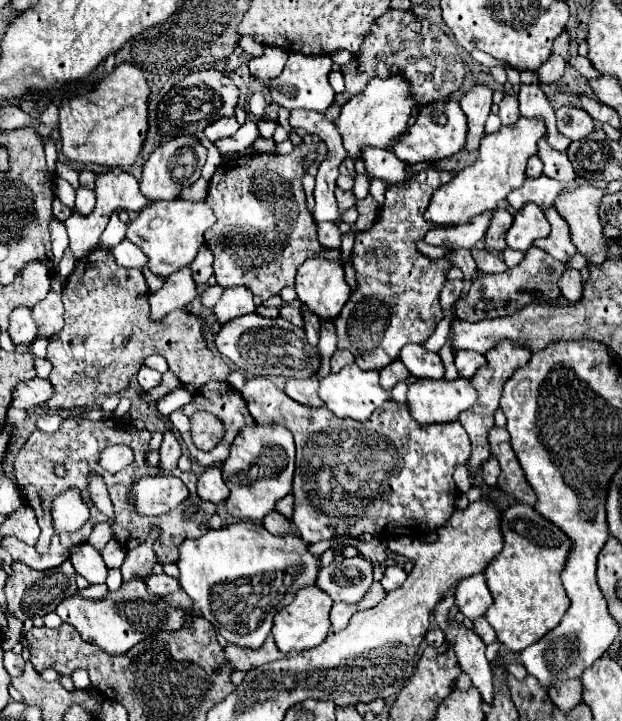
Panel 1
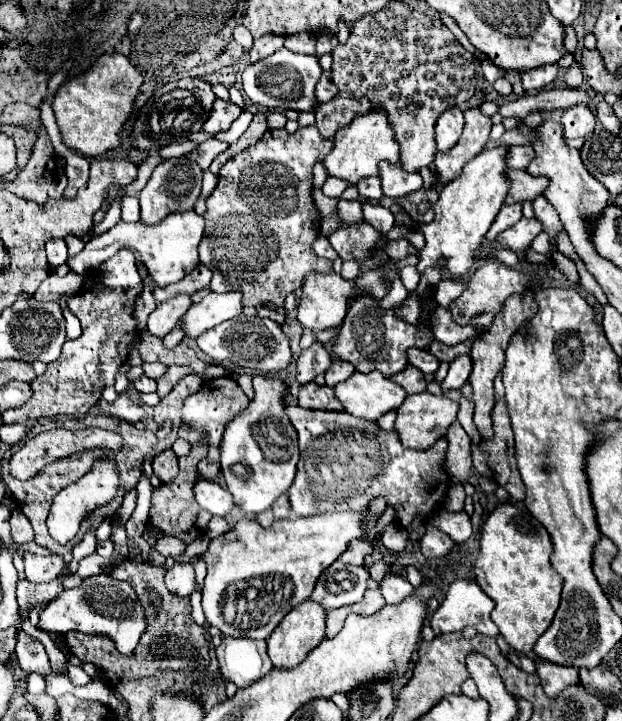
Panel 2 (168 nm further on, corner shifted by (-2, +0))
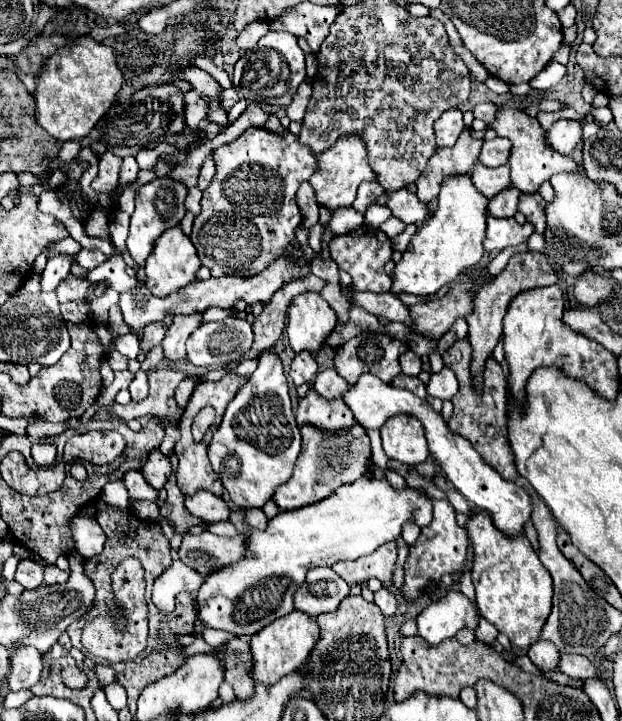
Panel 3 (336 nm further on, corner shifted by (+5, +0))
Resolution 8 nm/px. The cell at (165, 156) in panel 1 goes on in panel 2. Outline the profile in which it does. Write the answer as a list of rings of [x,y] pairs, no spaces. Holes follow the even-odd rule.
[[[184,156],[182,158],[170,158],[164,164],[156,166],[156,170],[152,172],[148,184],[144,186],[144,190],[140,192],[140,220],[144,224],[158,224],[164,220],[164,216],[172,214],[172,212],[186,212],[194,208],[194,202],[200,196],[200,186],[202,186],[202,170],[198,164],[188,162]]]

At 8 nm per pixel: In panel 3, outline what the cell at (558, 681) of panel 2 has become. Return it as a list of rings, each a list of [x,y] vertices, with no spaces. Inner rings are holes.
[[[539,640],[539,642],[535,642],[535,644],[529,648],[527,656],[529,656],[531,662],[541,670],[541,674],[547,676],[547,674],[559,672],[559,660],[561,660],[561,656],[559,656],[557,648],[553,648],[553,644]]]

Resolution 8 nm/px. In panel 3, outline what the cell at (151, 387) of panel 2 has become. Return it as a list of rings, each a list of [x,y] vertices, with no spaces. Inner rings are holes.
[[[139,370],[137,374],[135,374],[135,378],[131,380],[131,384],[129,384],[129,392],[131,392],[131,398],[137,402],[137,400],[143,400],[145,396],[147,396],[147,390],[149,390],[149,386],[147,386],[147,374],[143,372],[143,370]]]

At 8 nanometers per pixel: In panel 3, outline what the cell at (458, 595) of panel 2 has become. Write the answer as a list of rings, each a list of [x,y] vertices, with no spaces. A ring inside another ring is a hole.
[[[455,588],[447,590],[447,594],[441,600],[431,602],[417,616],[419,636],[423,636],[431,644],[455,636],[463,628],[475,632],[477,622],[477,606]]]

